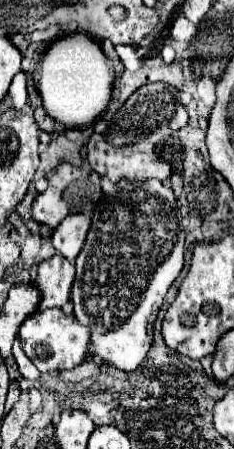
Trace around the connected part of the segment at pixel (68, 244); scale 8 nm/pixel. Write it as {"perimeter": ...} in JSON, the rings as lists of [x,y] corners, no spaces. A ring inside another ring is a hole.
{"perimeter":[[[73,213],[71,217],[65,217],[59,223],[59,227],[53,229],[53,235],[51,235],[51,243],[57,249],[57,253],[69,261],[75,261],[77,253],[85,243],[89,223],[91,219],[85,213]]]}

